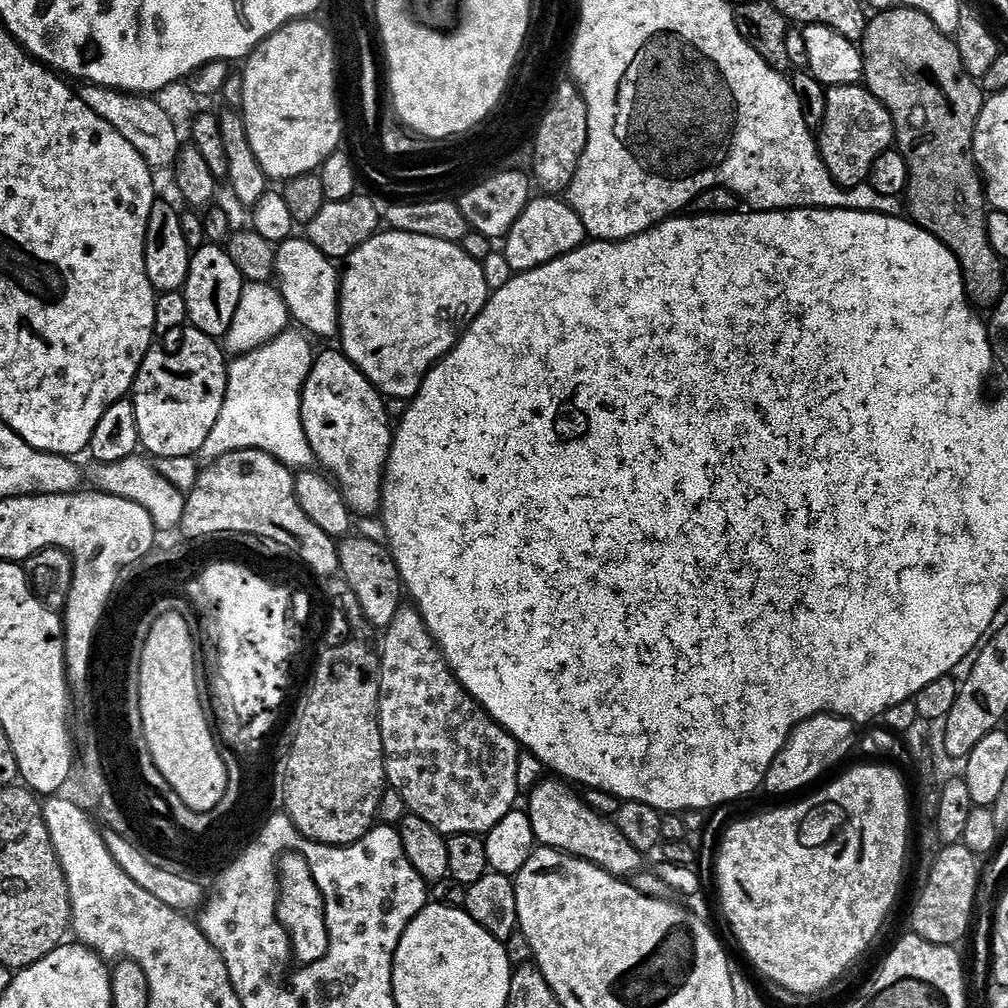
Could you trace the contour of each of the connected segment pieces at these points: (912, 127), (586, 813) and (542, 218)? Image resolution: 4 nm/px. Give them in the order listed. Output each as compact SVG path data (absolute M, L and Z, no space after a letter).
M896 6L891 10L877 11L875 15L869 19L862 41L864 80L898 125L901 137L916 136L920 132L920 140L908 140L902 145L912 175L906 193L907 211L915 223L927 232L934 233L956 253L960 266L964 269L971 303L981 309L991 309L1006 292L1002 266L1004 264L988 237L990 208L986 203L986 185L976 167L975 159L969 155L972 133L980 110L984 107L985 93L976 89L977 81L964 68L957 41L938 30L938 26L926 14L918 9Z
M560 778L552 779L556 780L544 780L533 790L526 805L537 841L541 845L555 848L557 852L567 852L570 856L588 860L614 876L628 878L631 872L638 871L642 854L630 846L615 823L611 819L603 820L594 809L588 808L587 802L575 792L577 789L571 783Z
M534 198L528 203L528 208L518 218L518 222L513 226L511 232L507 233L508 264L517 273L529 272L535 268L540 268L544 264L549 264L551 260L557 260L559 256L565 256L581 248L589 239L588 231L584 228L582 218L572 208L572 205L560 198Z

